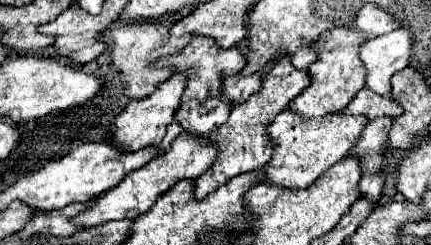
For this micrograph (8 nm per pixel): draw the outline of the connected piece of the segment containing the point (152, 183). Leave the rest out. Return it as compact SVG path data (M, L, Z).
M181 133L171 147L157 155L155 159L151 159L147 165L143 165L141 169L135 169L133 173L129 173L123 183L119 183L117 187L105 191L103 195L99 195L85 211L81 211L75 219L77 223L87 229L87 227L97 227L105 221L121 221L121 219L135 219L139 217L143 211L147 211L151 207L151 203L155 203L155 199L159 195L163 195L163 191L171 189L171 185L175 185L181 179L197 179L199 175L203 175L215 161L217 149L209 143L207 137L193 137L191 133Z

